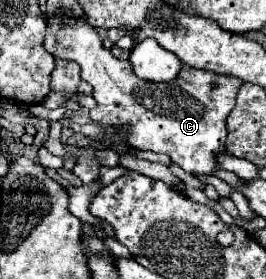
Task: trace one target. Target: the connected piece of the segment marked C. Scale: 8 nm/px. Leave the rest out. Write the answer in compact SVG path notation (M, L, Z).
M48 21L44 47L56 57L72 59L80 65L82 79L94 87L92 97L98 103L98 107L90 111L92 121L104 127L130 123L130 137L126 139L130 147L164 153L172 163L192 175L212 175L220 169L218 155L226 153L226 117L234 109L234 101L242 85L238 79L182 65L178 77L168 83L142 81L134 75L128 61L116 59L102 47L102 39L96 29L86 21L74 21L68 25Z

